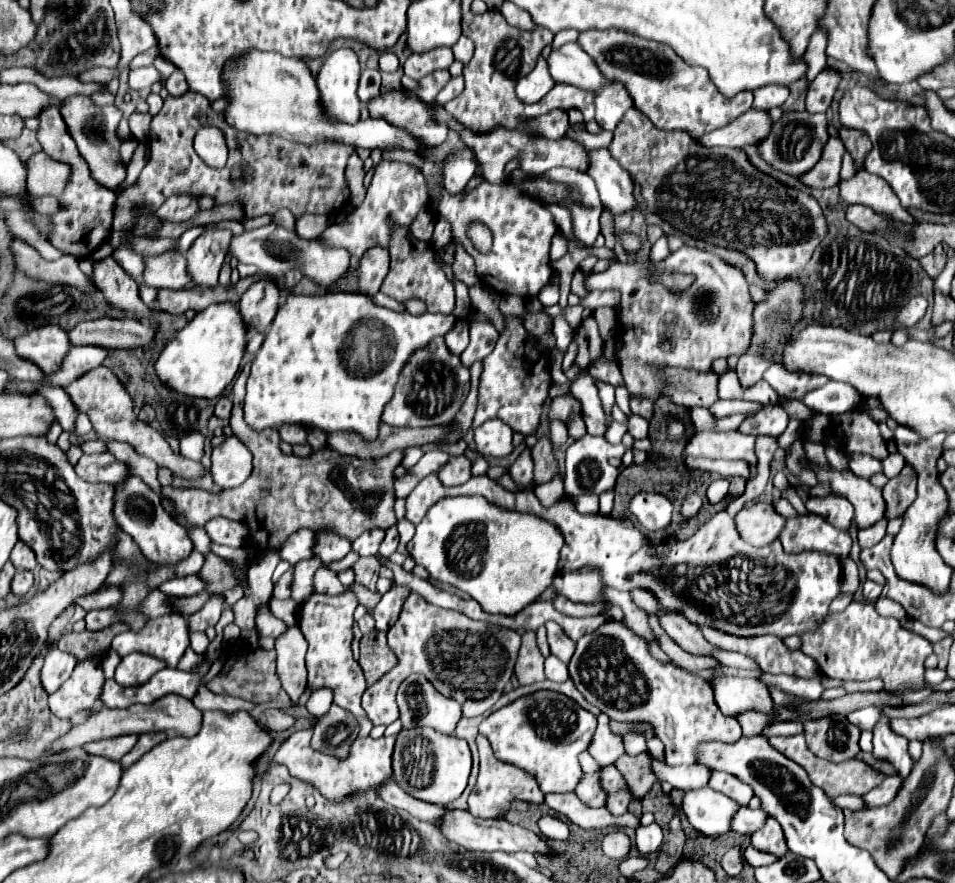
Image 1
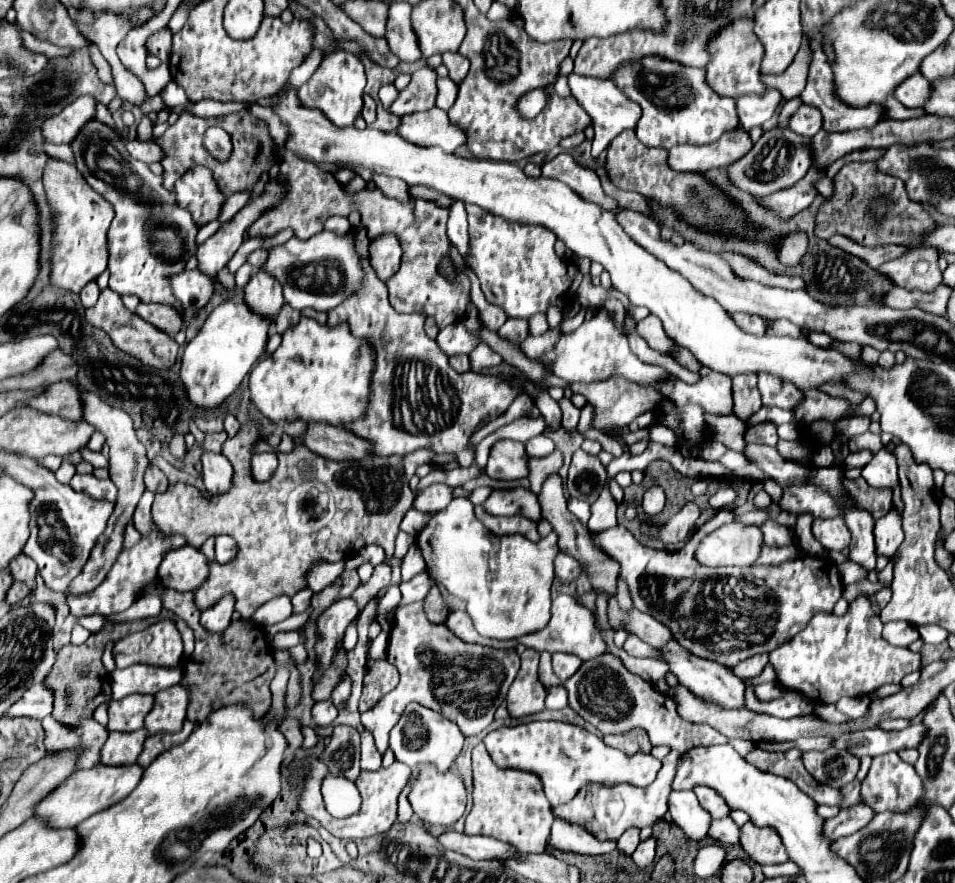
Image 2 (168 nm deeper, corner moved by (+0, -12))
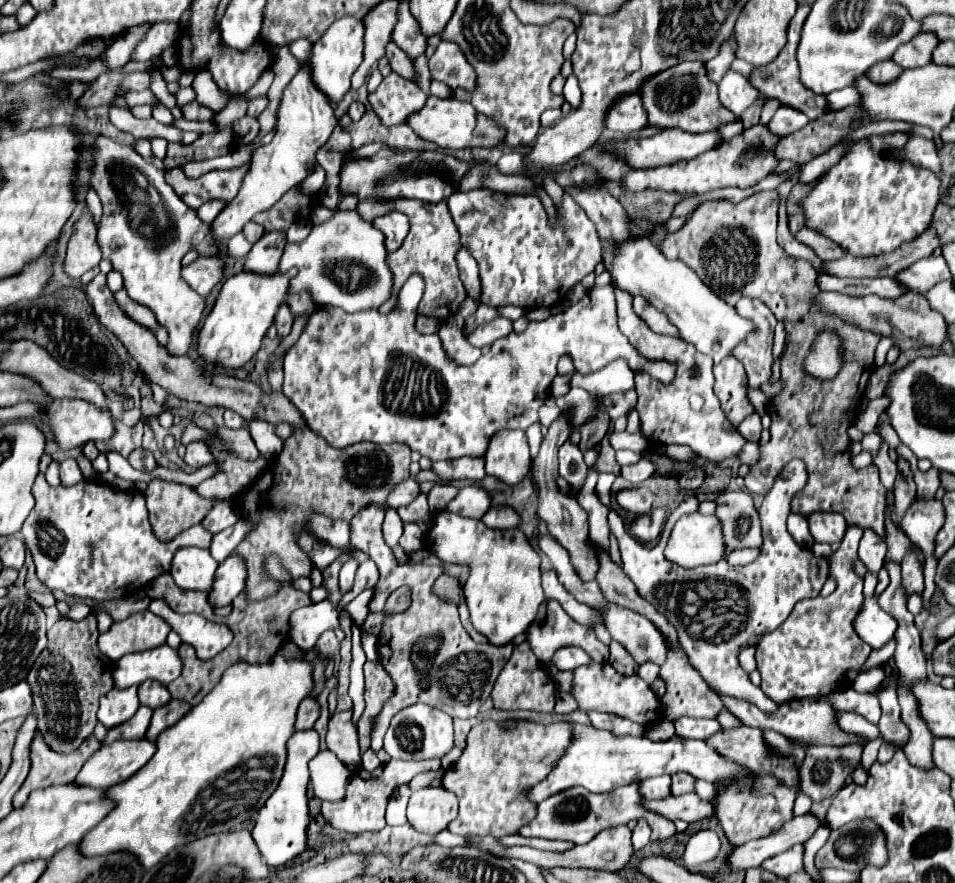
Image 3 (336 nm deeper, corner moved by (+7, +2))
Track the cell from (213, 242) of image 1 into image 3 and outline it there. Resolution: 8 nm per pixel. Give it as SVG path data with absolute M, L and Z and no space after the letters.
M306 62L302 64L302 70L292 78L292 82L286 86L280 108L278 108L278 124L276 124L276 136L270 144L260 146L250 160L250 168L244 176L244 182L240 186L238 196L226 204L226 208L214 218L210 224L212 234L216 240L230 240L234 234L238 234L244 224L258 212L274 206L290 188L300 184L308 174L312 174L316 164L316 150L326 144L330 138L334 126L336 126L334 110L328 102L328 98L314 88Z

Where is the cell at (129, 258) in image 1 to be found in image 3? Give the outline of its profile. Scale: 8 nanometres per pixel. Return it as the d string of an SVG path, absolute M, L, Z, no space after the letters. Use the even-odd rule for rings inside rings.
M98 134L96 136L96 146L94 146L94 164L90 168L90 182L94 190L98 192L102 200L102 218L100 218L100 228L98 228L98 246L102 250L102 258L112 262L112 270L120 272L124 276L124 288L132 296L132 300L148 306L158 322L168 328L168 350L172 354L186 354L192 332L200 326L202 322L202 310L204 310L204 298L192 292L188 284L180 278L180 260L186 252L196 250L200 256L216 256L218 246L212 238L210 226L204 224L194 208L188 208L180 196L172 190L172 186L166 182L166 172L152 166L148 160L144 160L134 148L122 146L112 142L110 138ZM136 176L144 176L144 182L140 182ZM154 188L158 198L148 198L148 190ZM146 196L146 198L144 198Z

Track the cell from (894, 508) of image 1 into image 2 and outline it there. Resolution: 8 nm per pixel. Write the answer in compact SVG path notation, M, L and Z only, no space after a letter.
M891 510L887 516L875 522L873 534L875 534L875 554L891 558L903 542L901 516L895 510Z

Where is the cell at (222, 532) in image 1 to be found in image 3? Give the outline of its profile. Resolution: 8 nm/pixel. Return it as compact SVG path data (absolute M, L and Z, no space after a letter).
M238 520L234 526L216 532L212 536L212 544L210 544L210 554L216 562L224 562L232 550L244 540L244 536L248 534L248 522L246 520Z

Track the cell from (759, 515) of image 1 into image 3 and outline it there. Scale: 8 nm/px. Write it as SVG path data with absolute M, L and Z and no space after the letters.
M700 512L680 518L668 540L666 556L684 568L714 564L726 558L722 520L714 514L704 516Z

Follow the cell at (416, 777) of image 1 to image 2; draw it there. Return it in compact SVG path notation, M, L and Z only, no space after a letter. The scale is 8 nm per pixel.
M423 766L417 782L413 784L413 790L409 794L409 802L413 806L415 816L429 824L429 826L453 826L465 812L465 802L467 802L467 792L463 786L463 780L455 772L445 772L439 774L433 766Z

